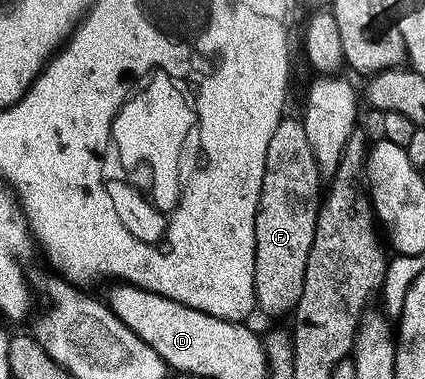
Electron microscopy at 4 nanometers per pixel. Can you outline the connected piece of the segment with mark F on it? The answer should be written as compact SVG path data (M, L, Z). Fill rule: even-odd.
M302 119L279 121L265 154L265 178L261 182L255 215L255 302L267 316L294 313L305 286L305 266L313 246L321 203L321 179L309 148Z

